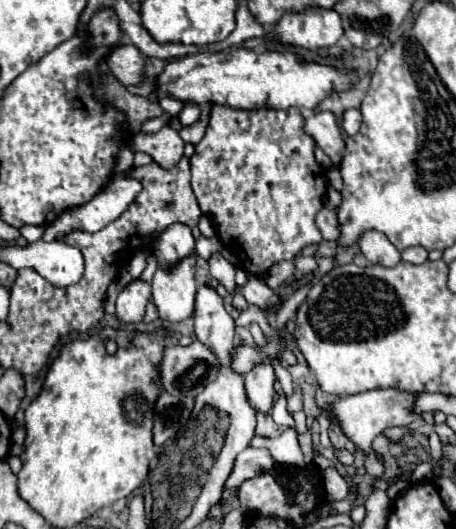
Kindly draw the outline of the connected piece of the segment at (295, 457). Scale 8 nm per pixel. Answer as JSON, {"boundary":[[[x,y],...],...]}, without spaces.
{"boundary":[[[288,429],[278,439],[258,439],[258,437],[254,437],[252,447],[258,447],[258,445],[266,447],[282,467],[290,467],[290,469],[304,469],[306,467],[304,455],[300,451],[294,429]]]}

